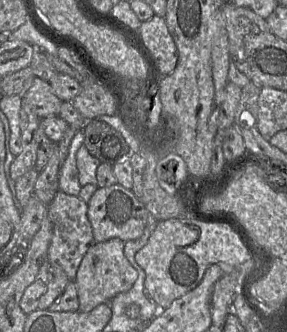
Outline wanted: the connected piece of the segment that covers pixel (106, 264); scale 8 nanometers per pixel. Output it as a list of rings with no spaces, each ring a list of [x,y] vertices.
[[[112,238],[104,242],[96,242],[88,249],[75,279],[80,311],[89,312],[102,303],[110,303],[115,296],[132,288],[138,272],[125,257],[124,246],[124,241]]]

